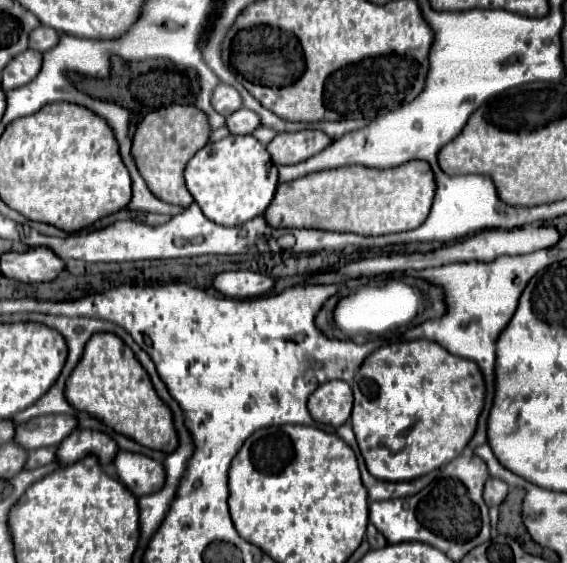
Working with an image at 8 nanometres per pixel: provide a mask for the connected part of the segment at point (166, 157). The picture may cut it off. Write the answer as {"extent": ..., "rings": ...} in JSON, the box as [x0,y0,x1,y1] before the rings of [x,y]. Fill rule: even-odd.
{"extent":[132,105,210,207],"rings":[[[178,105],[174,109],[168,109],[170,113],[164,119],[162,125],[162,111],[152,111],[148,113],[142,123],[138,125],[134,139],[132,139],[132,155],[136,159],[138,171],[146,179],[150,191],[160,197],[166,203],[188,207],[194,197],[186,189],[184,183],[184,169],[186,163],[210,141],[210,123],[208,115],[198,111],[194,105]],[[162,125],[162,127],[160,127]]]}

